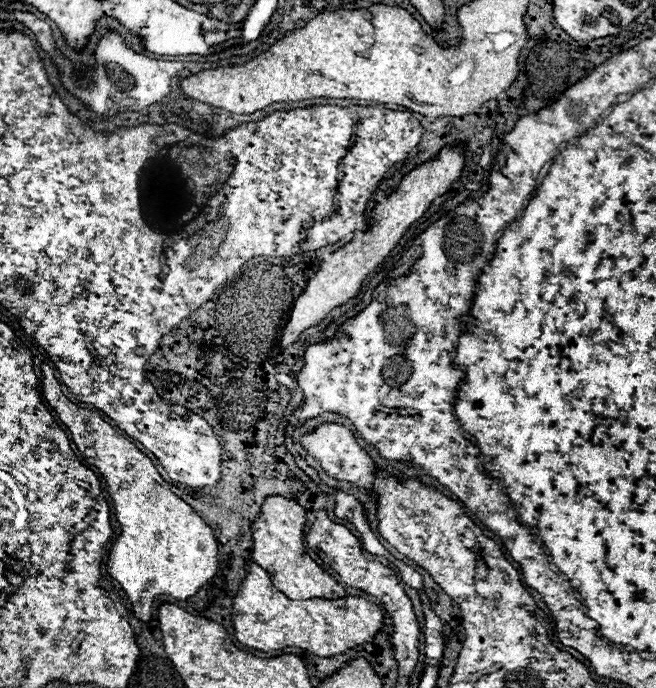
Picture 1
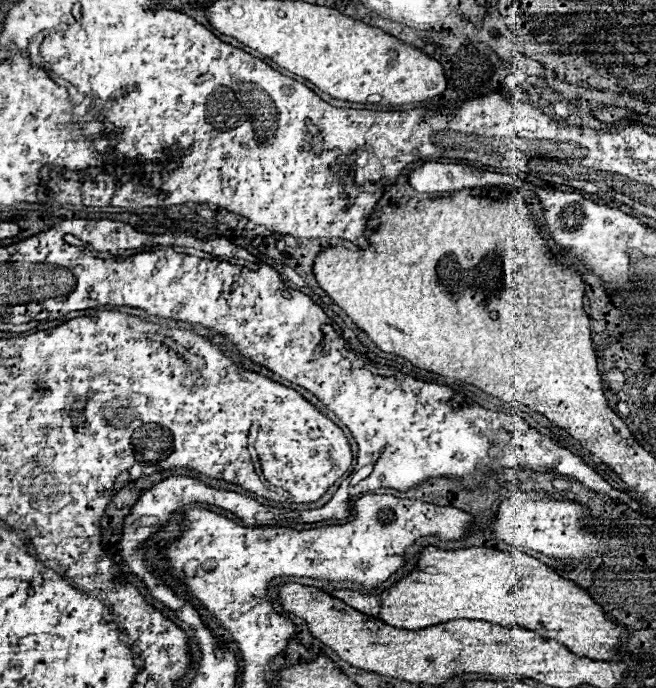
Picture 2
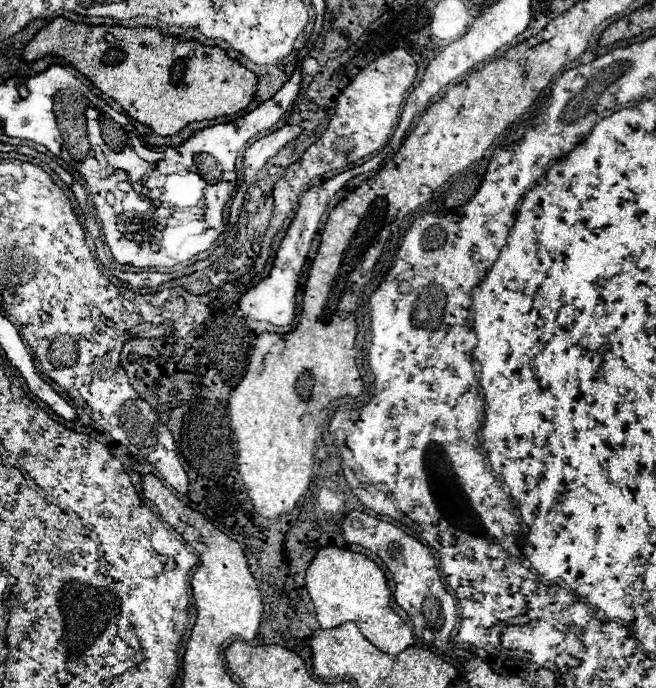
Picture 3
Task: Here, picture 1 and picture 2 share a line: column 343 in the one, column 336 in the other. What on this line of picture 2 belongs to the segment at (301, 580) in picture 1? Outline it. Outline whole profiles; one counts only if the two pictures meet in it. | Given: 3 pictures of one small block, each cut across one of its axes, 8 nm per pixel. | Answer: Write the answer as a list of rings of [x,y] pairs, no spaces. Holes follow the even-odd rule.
[[[424,546],[414,570],[382,592],[362,594],[344,588],[326,588],[324,592],[394,628],[422,630],[458,618],[484,620],[498,626],[526,628],[594,660],[620,660],[618,644],[626,638],[624,628],[606,618],[602,608],[574,582],[560,578],[546,564],[516,550],[500,552],[486,546],[440,550],[438,546]]]

